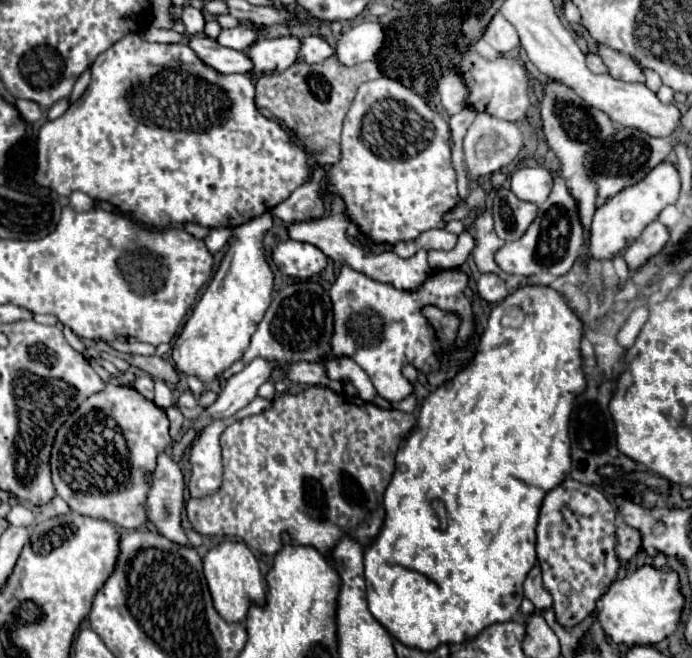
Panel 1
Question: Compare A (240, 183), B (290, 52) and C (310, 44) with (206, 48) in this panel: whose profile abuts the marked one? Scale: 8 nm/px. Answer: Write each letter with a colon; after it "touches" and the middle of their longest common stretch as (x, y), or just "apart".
A: touches (213, 67)
B: touches (251, 61)
C: apart

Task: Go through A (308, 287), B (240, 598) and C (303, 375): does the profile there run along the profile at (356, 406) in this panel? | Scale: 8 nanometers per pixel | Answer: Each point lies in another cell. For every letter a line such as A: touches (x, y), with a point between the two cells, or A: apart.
A: touches (362, 399)
B: touches (240, 542)
C: touches (314, 384)

